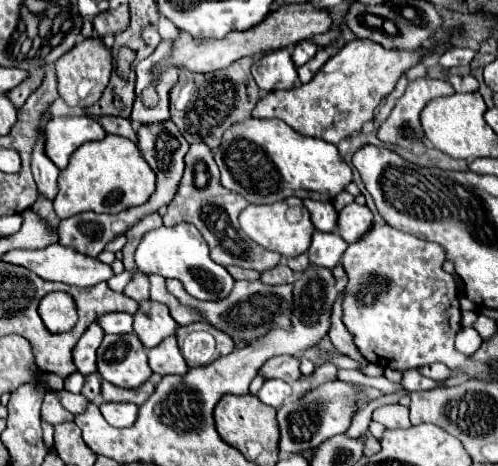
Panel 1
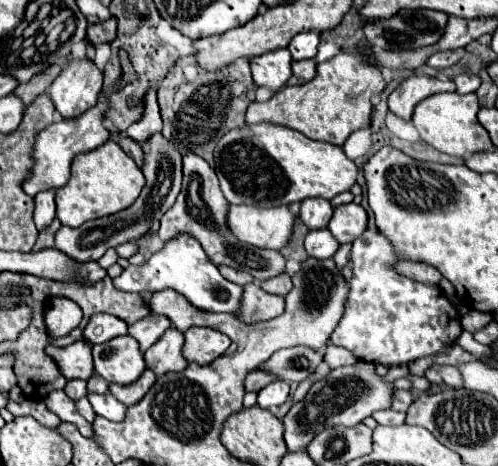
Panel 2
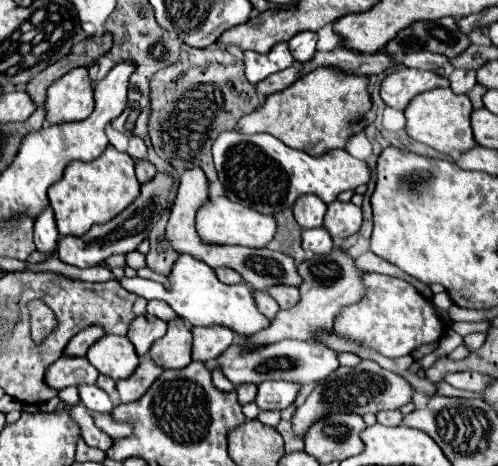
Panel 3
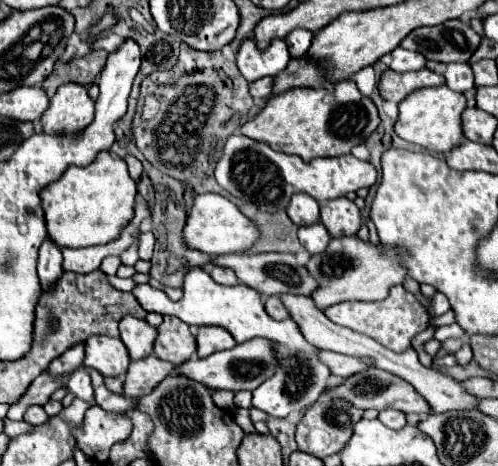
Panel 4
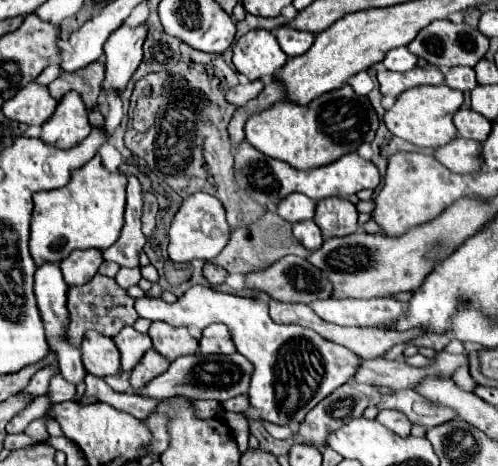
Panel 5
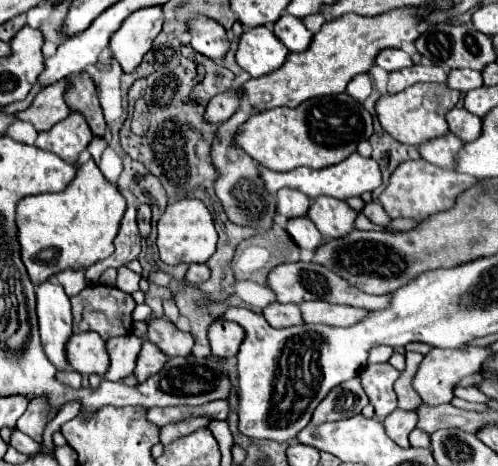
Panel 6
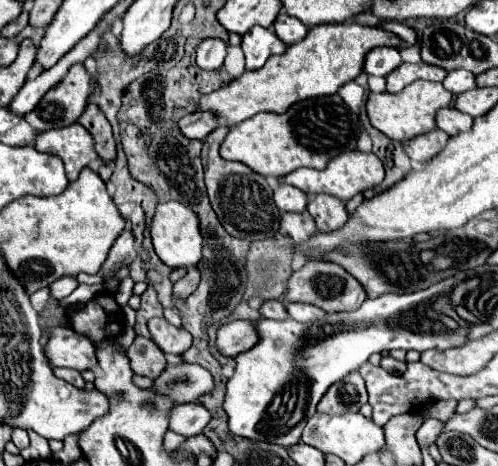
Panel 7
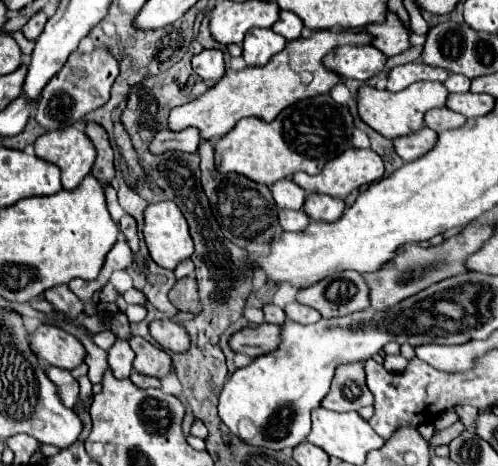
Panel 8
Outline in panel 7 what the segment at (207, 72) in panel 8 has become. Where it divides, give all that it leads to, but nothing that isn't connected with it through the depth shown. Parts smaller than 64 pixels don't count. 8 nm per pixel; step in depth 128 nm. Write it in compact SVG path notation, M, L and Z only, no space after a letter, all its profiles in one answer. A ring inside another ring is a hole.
M206 38L196 46L196 64L204 70L218 70L226 58L226 42L220 38Z

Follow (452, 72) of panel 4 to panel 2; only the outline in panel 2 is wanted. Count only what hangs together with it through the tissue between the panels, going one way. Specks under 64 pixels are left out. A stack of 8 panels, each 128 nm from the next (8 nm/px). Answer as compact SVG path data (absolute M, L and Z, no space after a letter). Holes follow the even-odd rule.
M460 74L454 78L456 82L456 92L458 94L470 94L470 92L476 92L478 86L480 86L480 78L474 76L474 74Z

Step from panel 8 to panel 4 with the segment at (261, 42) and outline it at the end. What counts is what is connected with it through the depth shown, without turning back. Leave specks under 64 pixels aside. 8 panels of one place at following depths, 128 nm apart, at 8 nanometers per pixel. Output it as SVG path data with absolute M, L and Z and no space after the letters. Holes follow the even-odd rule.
M246 38L244 44L240 46L236 60L238 60L240 74L248 82L254 82L254 80L264 78L264 76L280 74L290 62L290 52L286 48L286 42L278 40L278 38L272 40L268 50L264 50L264 52L254 48L254 42Z

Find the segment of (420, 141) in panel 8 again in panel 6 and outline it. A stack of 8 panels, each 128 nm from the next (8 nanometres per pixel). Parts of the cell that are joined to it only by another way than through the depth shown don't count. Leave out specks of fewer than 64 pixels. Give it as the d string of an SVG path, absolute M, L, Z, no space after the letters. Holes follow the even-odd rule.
M448 132L442 138L424 142L420 146L420 154L422 154L422 158L426 158L428 162L432 162L440 168L454 170L456 168L456 156L462 148L464 148L464 140L460 140L456 134Z

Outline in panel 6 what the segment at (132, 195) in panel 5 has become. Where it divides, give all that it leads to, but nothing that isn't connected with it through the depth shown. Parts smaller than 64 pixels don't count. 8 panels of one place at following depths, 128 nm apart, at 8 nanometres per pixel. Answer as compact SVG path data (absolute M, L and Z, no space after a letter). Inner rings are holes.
M136 206L126 208L122 224L120 224L120 232L114 240L114 246L116 246L116 250L108 258L92 264L86 270L88 284L98 284L98 278L106 268L120 268L120 266L126 266L128 262L138 258L138 254L140 254L140 232L138 232L138 224L136 224Z

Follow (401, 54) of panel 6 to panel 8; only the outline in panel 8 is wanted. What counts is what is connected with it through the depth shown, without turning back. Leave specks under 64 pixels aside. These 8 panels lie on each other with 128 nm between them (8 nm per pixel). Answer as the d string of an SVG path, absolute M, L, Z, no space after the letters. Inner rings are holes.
M340 46L326 56L324 64L338 72L342 78L368 80L378 76L388 62L388 56L370 46Z

